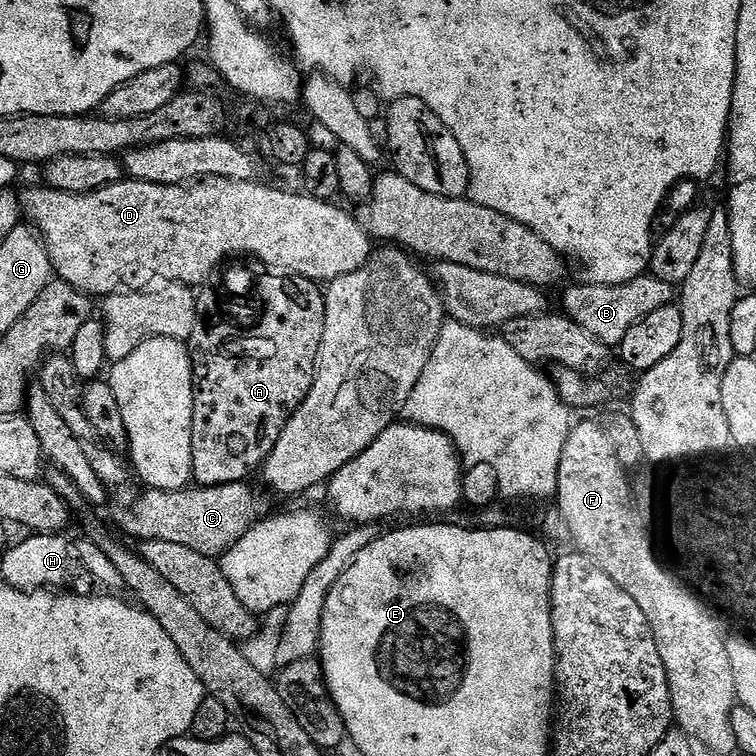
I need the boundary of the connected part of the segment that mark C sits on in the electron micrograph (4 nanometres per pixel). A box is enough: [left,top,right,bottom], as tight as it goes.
[120,483,269,557]

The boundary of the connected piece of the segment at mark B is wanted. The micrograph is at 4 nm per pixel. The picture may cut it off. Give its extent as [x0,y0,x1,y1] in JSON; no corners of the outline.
[562,274,676,348]

